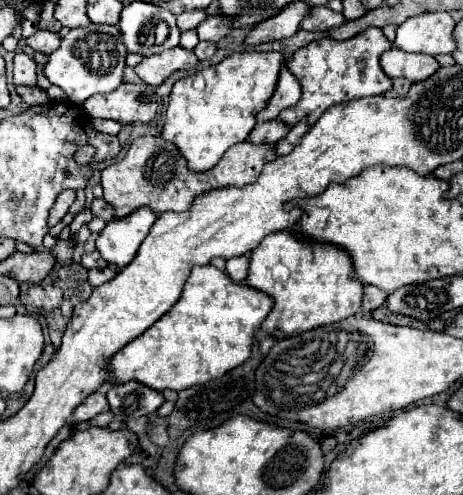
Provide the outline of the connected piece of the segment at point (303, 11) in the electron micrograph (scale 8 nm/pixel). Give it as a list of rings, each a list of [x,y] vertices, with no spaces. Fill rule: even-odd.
[[[306,2],[288,4],[276,16],[260,22],[246,36],[246,44],[262,44],[262,42],[272,42],[272,40],[282,40],[282,38],[294,36],[298,32],[300,22],[304,20],[304,16],[310,14],[310,10],[312,10],[312,6]]]

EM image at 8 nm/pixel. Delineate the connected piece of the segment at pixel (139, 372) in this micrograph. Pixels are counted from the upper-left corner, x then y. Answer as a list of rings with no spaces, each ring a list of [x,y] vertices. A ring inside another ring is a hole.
[[[196,266],[180,300],[140,338],[128,342],[112,358],[114,382],[140,380],[156,390],[184,390],[212,382],[252,356],[256,332],[272,310],[274,300],[252,286],[230,280],[214,266]]]

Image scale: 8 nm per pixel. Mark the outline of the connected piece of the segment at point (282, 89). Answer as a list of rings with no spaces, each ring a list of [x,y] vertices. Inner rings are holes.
[[[286,66],[280,68],[280,76],[278,76],[278,82],[276,82],[276,90],[272,94],[272,98],[268,100],[266,108],[258,112],[256,120],[258,122],[266,122],[266,120],[276,120],[278,114],[284,110],[284,108],[290,108],[294,106],[298,100],[300,100],[300,84],[296,80],[296,76],[292,72],[288,72]]]

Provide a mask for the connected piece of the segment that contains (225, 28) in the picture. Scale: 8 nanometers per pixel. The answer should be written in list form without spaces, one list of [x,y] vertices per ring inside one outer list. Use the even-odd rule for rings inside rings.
[[[220,14],[208,16],[204,22],[198,24],[196,32],[198,32],[200,40],[218,42],[232,32],[232,16],[220,16]]]

